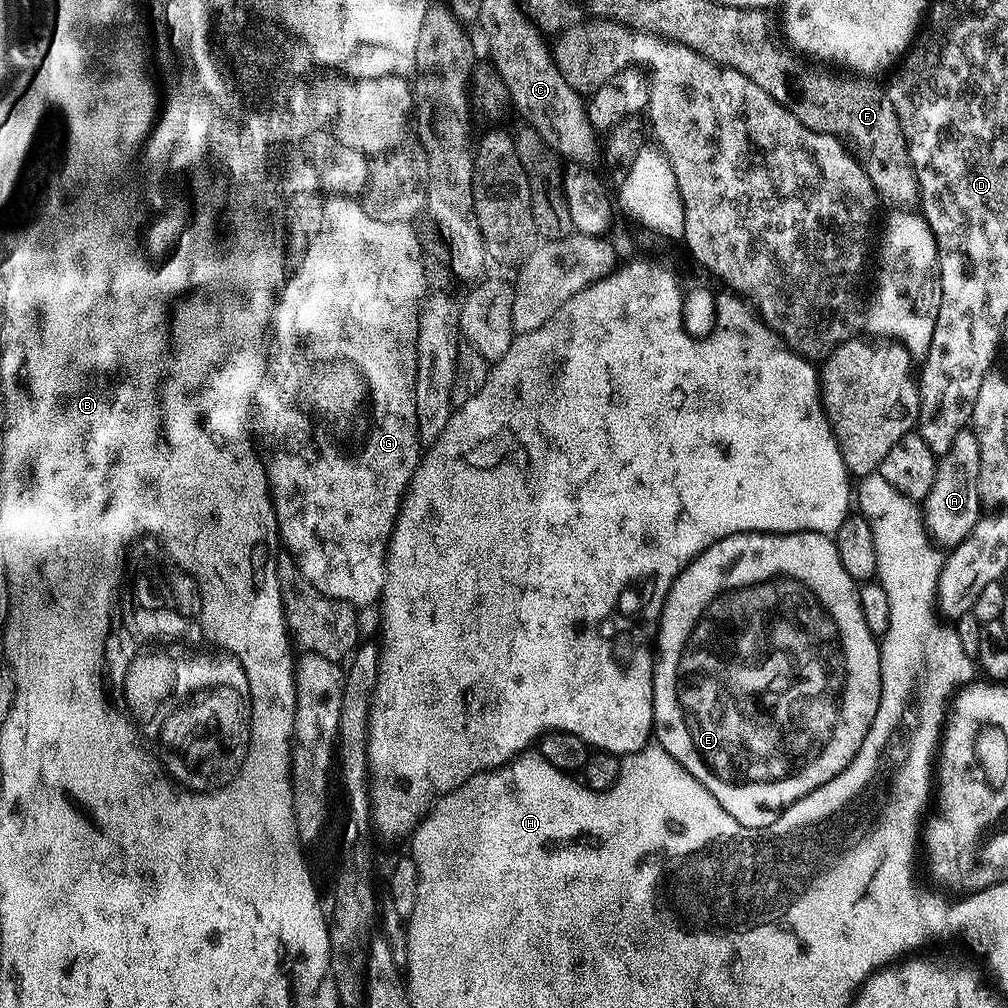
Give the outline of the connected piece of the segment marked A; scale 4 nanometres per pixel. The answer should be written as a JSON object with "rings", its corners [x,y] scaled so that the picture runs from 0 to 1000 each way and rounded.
{"rings":[[[955,425],[946,439],[929,463],[927,482],[917,497],[915,507],[922,531],[932,541],[948,543],[961,532],[974,511],[971,492],[970,467],[972,466],[972,442],[965,426]]]}

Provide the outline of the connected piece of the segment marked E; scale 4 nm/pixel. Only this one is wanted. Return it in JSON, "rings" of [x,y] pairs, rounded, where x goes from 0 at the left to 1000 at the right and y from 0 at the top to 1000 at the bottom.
{"rings":[[[733,528],[724,534],[716,534],[712,538],[708,538],[708,542],[704,542],[699,548],[692,550],[681,561],[677,565],[677,569],[673,569],[673,573],[663,586],[663,592],[655,610],[653,630],[649,636],[647,680],[649,681],[649,712],[647,717],[649,719],[650,737],[659,742],[661,748],[665,748],[665,752],[669,752],[703,789],[707,790],[712,796],[712,800],[716,804],[720,804],[720,808],[724,808],[724,812],[728,812],[728,815],[732,815],[736,819],[741,821],[759,821],[764,819],[764,815],[768,815],[773,812],[775,806],[782,799],[787,798],[792,792],[804,788],[804,784],[812,784],[812,780],[823,776],[823,772],[835,768],[835,764],[839,764],[839,760],[843,760],[847,748],[851,748],[851,744],[863,724],[863,716],[867,716],[867,708],[871,708],[871,696],[873,695],[873,686],[875,685],[875,669],[873,668],[873,640],[870,632],[865,630],[863,621],[859,621],[859,613],[855,613],[853,585],[850,576],[845,575],[843,569],[839,569],[838,563],[835,563],[835,558],[831,555],[831,542],[828,535],[816,528],[779,528],[777,530],[769,528]]]}

